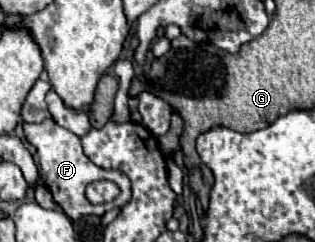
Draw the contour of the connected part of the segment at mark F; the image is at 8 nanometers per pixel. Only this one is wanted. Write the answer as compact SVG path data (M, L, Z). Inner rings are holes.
M52 118L40 122L40 124L28 124L24 122L24 136L26 140L36 148L38 154L38 166L42 170L42 180L48 186L48 190L54 196L54 202L70 216L70 218L80 218L80 216L102 216L104 212L112 210L112 208L120 208L130 200L130 180L126 174L118 172L118 170L104 170L100 166L96 166L94 162L90 162L90 158L86 158L84 150L82 150L82 142L76 134L60 128ZM100 180L110 180L120 188L120 194L106 204L92 204L86 198L86 186L90 186L92 182L100 182Z

